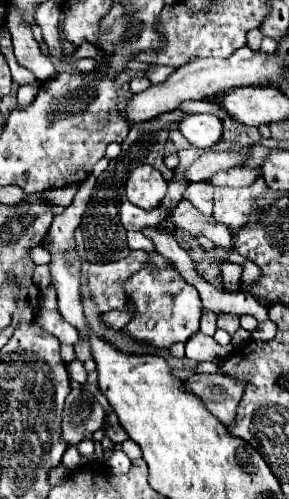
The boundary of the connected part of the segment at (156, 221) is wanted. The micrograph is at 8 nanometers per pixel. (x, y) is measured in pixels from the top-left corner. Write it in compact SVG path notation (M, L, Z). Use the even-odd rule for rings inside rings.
M128 201L122 203L120 207L120 221L122 225L128 229L128 231L142 231L146 227L156 227L160 225L162 221L166 221L166 209L164 205L158 205L156 209L150 209L150 211L144 211Z

